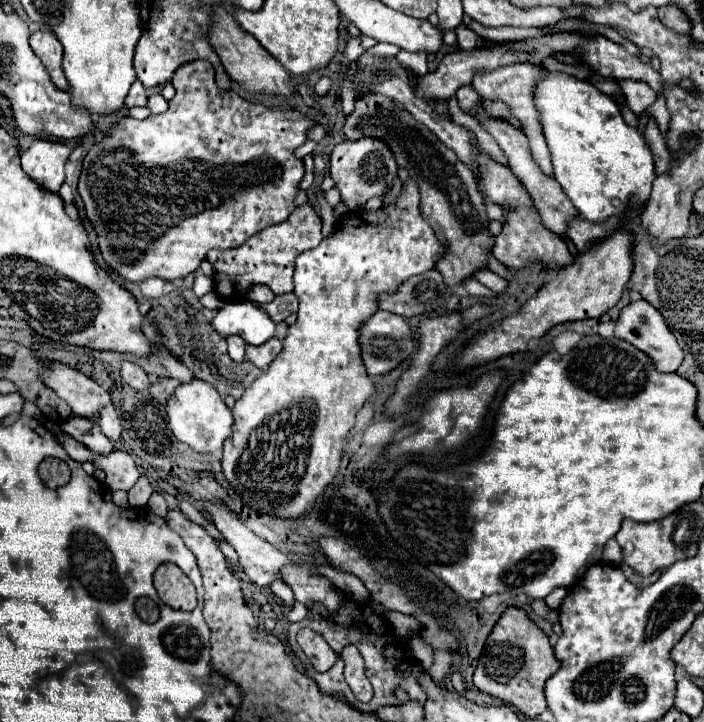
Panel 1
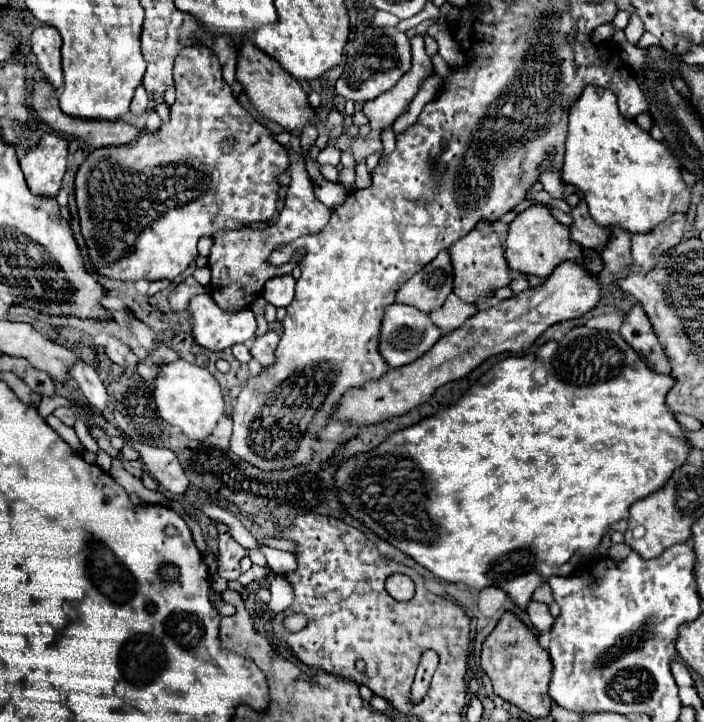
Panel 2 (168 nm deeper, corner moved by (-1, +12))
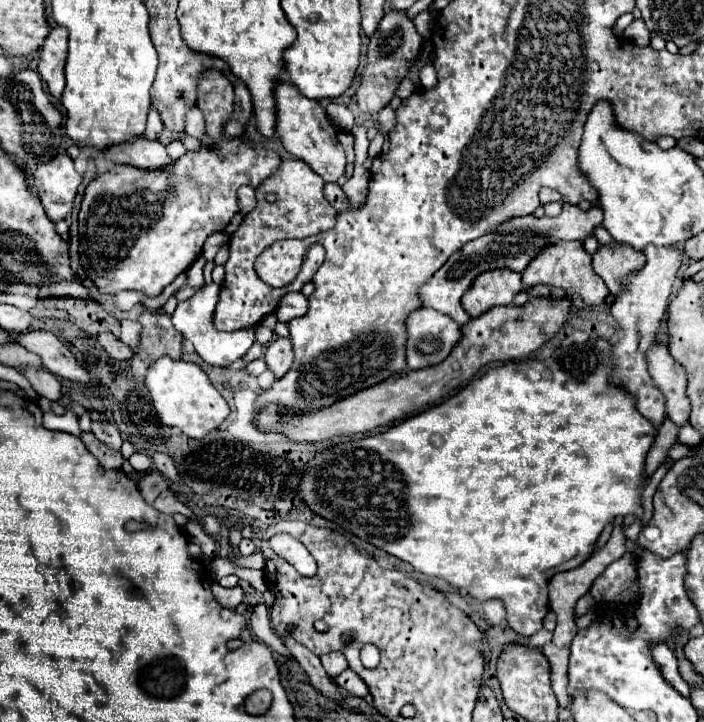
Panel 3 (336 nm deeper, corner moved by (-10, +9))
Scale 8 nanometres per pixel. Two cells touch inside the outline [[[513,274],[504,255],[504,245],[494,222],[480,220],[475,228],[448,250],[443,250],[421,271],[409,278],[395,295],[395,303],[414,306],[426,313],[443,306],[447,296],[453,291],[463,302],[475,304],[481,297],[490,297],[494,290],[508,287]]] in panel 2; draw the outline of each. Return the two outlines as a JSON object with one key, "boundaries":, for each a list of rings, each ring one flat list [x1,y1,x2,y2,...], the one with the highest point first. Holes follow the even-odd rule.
{"boundaries":[[[480,220,471,232,452,244,448,251,453,271,452,291,463,302,475,304,479,298,490,297,494,290,508,287,512,281,513,274,506,262,504,245,495,231,494,222,490,220]],[[443,250,421,271,409,278,395,295,395,303,414,306,426,313,443,306,453,288,453,271,448,250]]]}

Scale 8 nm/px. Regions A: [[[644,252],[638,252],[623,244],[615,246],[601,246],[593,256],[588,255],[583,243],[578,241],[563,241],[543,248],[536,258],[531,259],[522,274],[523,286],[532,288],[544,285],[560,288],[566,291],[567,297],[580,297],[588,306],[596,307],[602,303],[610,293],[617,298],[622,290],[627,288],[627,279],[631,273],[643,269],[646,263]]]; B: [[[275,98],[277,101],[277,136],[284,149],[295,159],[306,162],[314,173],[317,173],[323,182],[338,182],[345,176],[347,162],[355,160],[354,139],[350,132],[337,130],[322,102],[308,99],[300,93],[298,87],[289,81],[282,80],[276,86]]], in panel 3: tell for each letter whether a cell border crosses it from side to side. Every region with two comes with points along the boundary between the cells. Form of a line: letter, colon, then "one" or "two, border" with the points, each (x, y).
A: two, border (592, 256), (592, 270), (610, 292)
B: two, border (337, 130), (337, 141), (341, 145), (347, 161)

